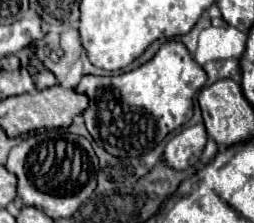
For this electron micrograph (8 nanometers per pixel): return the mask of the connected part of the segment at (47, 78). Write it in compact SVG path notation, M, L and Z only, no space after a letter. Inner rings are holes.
M41 71L41 73L37 73L35 77L33 77L33 81L37 83L37 87L39 89L45 89L45 87L53 87L53 85L57 85L57 81L55 81L55 77L53 77L53 73L51 71Z

